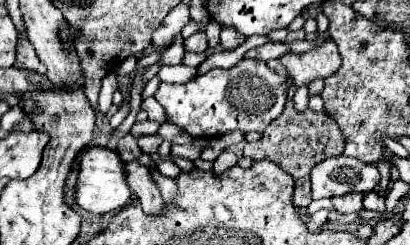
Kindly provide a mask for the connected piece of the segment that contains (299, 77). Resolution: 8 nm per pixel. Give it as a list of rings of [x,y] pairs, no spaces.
[[[327,40],[321,48],[305,52],[305,54],[285,54],[279,62],[289,70],[293,84],[297,88],[311,84],[315,78],[333,76],[341,66],[341,56],[337,44]]]

